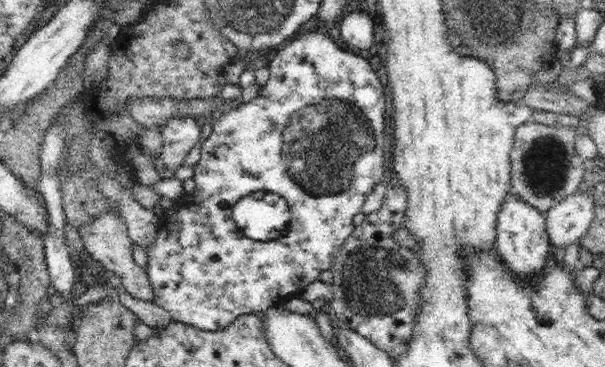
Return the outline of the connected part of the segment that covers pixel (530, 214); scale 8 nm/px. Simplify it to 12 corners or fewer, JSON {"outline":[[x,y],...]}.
{"outline":[[505,194],[497,248],[517,278],[533,280],[551,256],[547,216]]}

